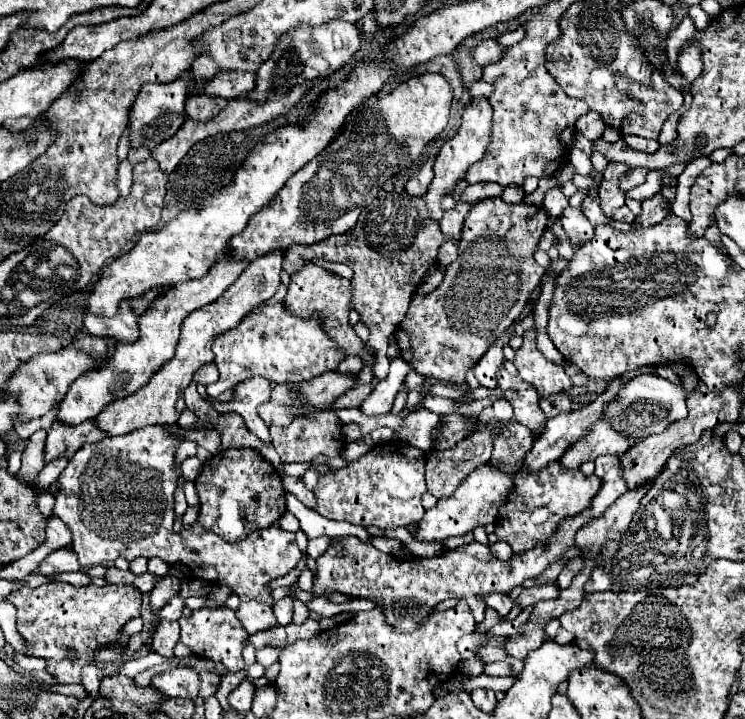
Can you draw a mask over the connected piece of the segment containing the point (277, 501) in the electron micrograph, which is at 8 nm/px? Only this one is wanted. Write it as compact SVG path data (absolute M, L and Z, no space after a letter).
M255 449L219 451L203 465L195 487L201 501L197 523L229 543L241 541L255 529L269 527L285 513L285 489L281 477Z

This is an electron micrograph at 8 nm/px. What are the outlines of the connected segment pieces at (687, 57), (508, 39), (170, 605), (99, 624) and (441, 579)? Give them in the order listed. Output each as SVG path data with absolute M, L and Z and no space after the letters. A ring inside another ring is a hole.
M689 45L679 55L680 72L689 82L692 82L703 71L703 63L699 59L699 53L701 53L701 49L697 49L695 45Z
M519 25L517 29L513 29L513 31L507 31L507 33L499 35L499 37L497 37L497 41L499 41L501 45L509 47L509 45L515 45L515 43L519 43L519 41L523 39L523 35L525 35L525 27L523 27L523 25Z
M173 597L173 601L167 601L167 605L163 605L161 609L157 609L157 617L159 619L179 619L183 611L183 597Z
M55 581L35 589L23 587L11 593L7 601L17 607L17 629L27 639L29 655L45 657L45 669L61 683L81 683L81 667L87 663L95 663L103 675L115 675L121 663L99 663L93 653L107 645L127 645L127 639L119 639L119 629L141 613L141 593L131 585L75 587ZM67 647L77 653L77 659L67 655Z
M617 455L597 457L595 475L601 477L601 493L593 497L593 505L585 513L581 513L581 517L569 517L569 521L561 521L561 529L553 533L549 549L529 549L529 553L519 553L509 561L501 561L491 555L487 545L469 543L457 549L449 549L443 555L431 559L413 557L411 561L399 561L353 535L337 537L317 559L313 593L323 597L327 591L339 591L355 599L377 601L381 603L381 611L387 615L389 625L393 625L399 633L411 633L417 627L417 621L431 615L433 607L443 599L467 599L469 595L487 595L493 591L505 593L511 587L521 585L525 579L539 577L573 545L577 529L585 527L593 517L601 517L601 513L605 513L605 509L609 509L609 505L613 505L627 491Z

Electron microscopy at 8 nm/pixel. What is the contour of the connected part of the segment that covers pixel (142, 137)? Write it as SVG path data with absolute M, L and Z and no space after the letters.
M177 79L173 83L147 83L141 87L135 103L129 109L129 143L133 149L147 145L147 149L157 147L161 141L171 137L181 123L185 121L185 99L187 99L187 85L185 81Z

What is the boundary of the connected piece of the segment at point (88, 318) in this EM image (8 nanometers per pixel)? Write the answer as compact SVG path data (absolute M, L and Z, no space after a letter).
M121 301L121 313L117 313L117 317L93 317L91 313L85 313L83 325L91 335L107 335L115 341L135 341L139 337L137 315L127 301Z

